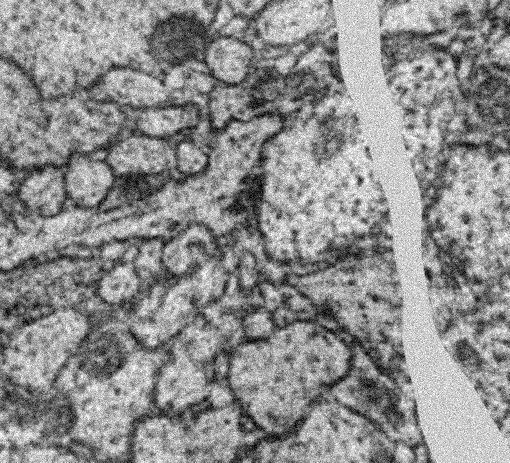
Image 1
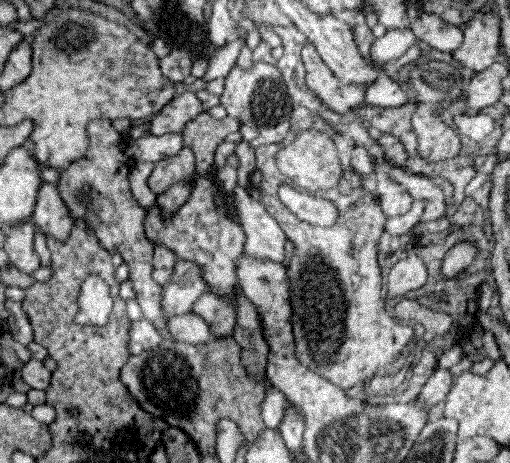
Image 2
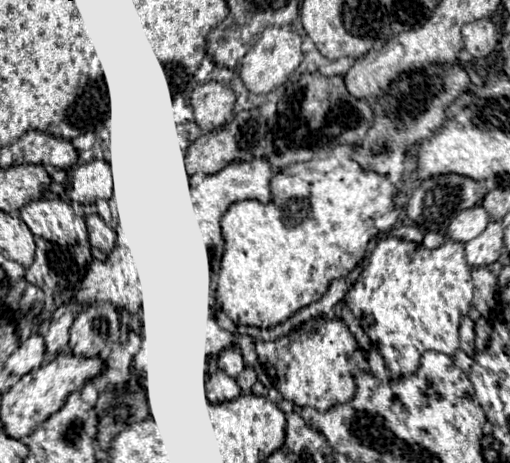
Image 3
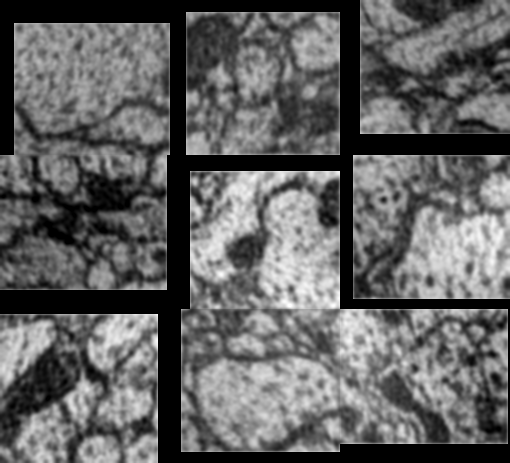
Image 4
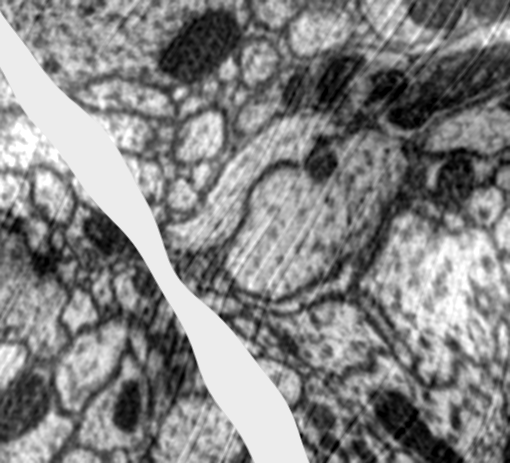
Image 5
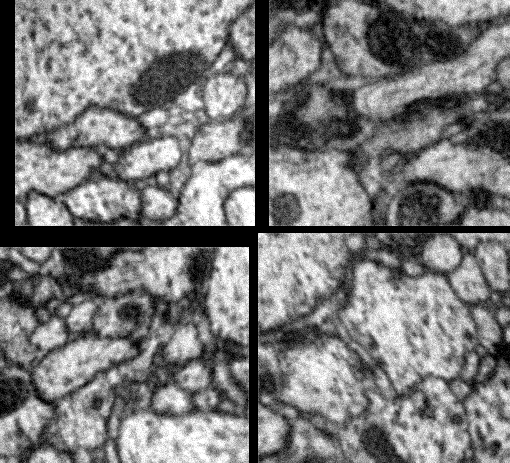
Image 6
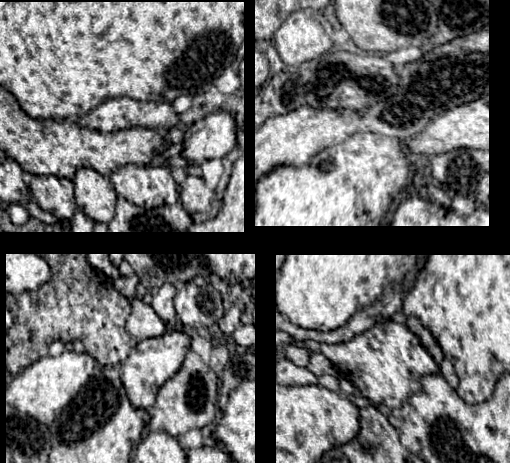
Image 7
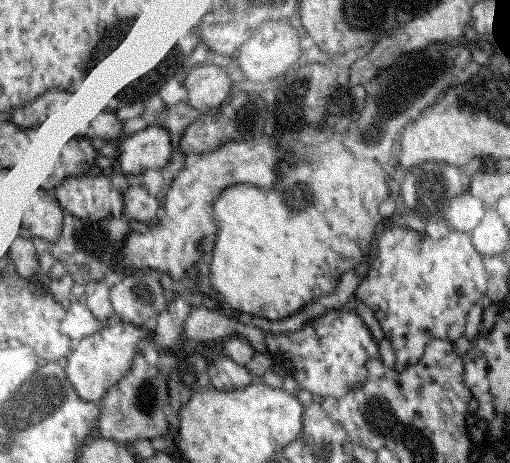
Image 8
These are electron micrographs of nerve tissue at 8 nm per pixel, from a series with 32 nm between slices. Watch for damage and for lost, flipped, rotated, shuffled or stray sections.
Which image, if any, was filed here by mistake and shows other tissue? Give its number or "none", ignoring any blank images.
2

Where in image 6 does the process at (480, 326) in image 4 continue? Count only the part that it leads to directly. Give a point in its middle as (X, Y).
(460, 388)

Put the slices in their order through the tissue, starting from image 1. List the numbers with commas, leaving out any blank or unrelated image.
1, 4, 6, 3, 8, 5, 7

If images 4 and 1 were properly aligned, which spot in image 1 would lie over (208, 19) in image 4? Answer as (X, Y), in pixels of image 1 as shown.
(176, 17)

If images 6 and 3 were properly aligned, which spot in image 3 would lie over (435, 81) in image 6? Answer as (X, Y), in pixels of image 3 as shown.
(410, 53)

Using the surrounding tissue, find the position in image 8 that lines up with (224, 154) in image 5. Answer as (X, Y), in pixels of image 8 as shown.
(174, 165)

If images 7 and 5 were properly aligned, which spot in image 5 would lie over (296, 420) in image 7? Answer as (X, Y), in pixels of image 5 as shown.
(211, 434)

